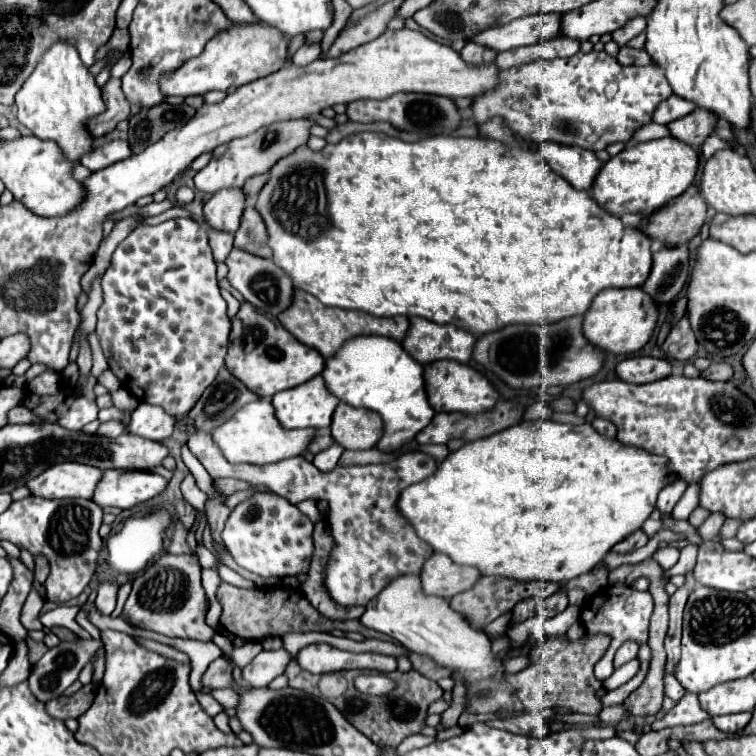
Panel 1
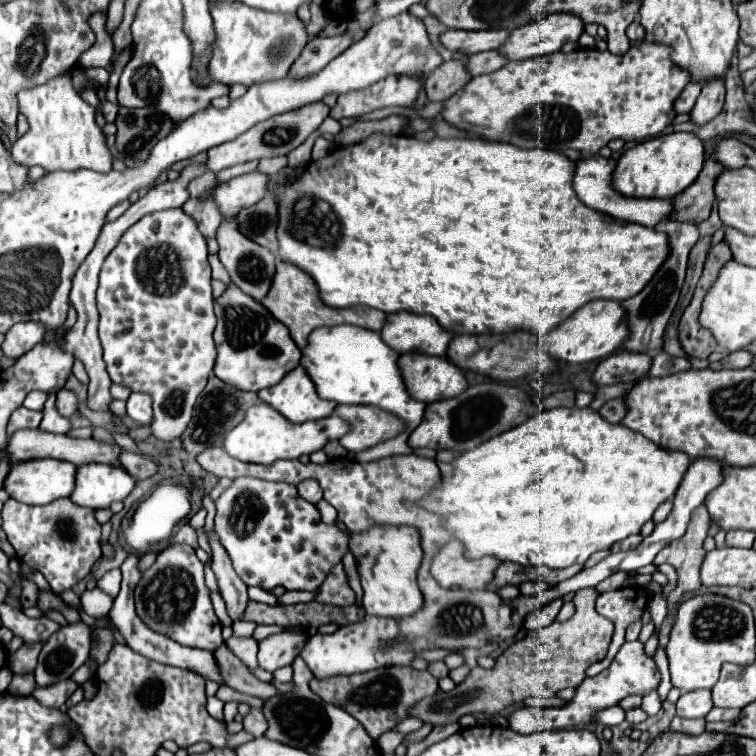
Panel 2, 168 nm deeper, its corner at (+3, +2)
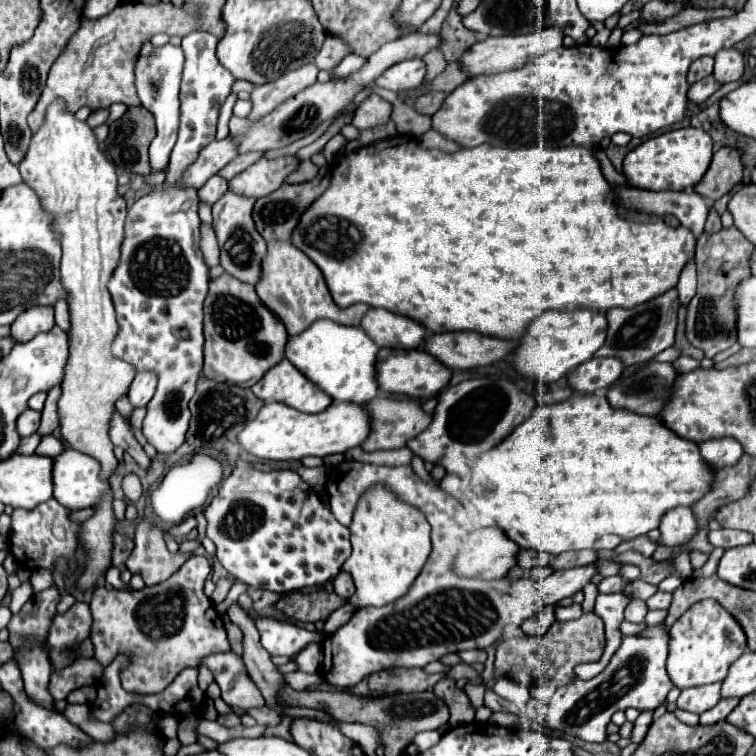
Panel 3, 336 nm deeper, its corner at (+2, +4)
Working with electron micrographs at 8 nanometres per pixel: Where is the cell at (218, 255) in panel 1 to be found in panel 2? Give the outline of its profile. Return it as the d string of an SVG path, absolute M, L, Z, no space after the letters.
M189 198L183 204L183 210L193 216L199 224L199 230L203 236L213 238L219 224L221 224L221 212L217 208L217 204L213 204L213 198Z

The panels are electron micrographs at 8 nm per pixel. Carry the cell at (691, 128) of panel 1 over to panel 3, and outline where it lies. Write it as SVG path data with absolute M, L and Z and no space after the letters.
M726 48L726 50L720 50L716 54L716 64L714 64L714 78L720 86L724 86L726 82L736 82L740 80L744 72L744 58L738 50L734 48Z

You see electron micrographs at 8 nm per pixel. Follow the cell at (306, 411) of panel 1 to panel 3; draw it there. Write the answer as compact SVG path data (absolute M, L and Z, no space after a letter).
M282 360L278 366L270 368L270 372L266 372L266 376L256 382L252 390L264 402L282 402L306 414L318 414L332 404L332 398L288 360Z

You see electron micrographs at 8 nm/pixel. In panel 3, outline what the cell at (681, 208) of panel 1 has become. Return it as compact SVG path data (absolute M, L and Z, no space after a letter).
M720 148L714 152L712 162L704 178L694 186L694 192L704 196L708 204L714 204L726 192L730 192L744 178L744 166L740 162L740 152L734 148Z

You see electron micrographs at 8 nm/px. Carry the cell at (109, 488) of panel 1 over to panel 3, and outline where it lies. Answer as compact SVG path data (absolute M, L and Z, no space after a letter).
M66 448L60 456L54 458L54 498L62 502L62 506L70 510L92 508L102 500L106 490L110 490L110 482L102 476L102 466L88 454Z

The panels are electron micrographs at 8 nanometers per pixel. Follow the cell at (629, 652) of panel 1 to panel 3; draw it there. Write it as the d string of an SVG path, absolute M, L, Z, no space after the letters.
M632 598L630 600L630 606L626 608L626 620L628 622L634 622L634 624L640 624L640 622L644 622L646 612L648 612L646 602L644 600L638 600L638 598Z

